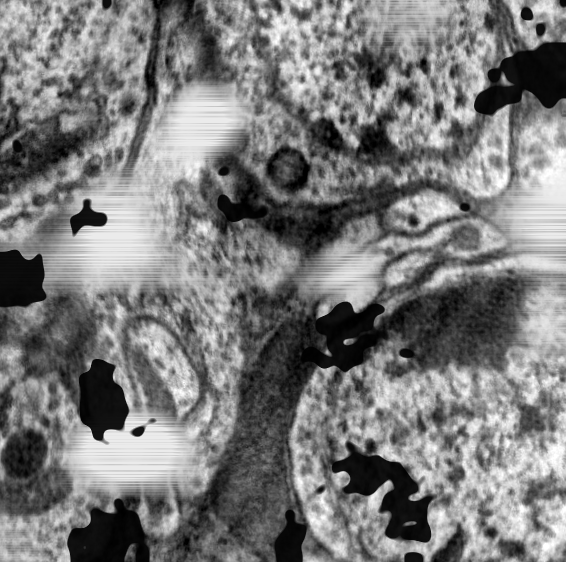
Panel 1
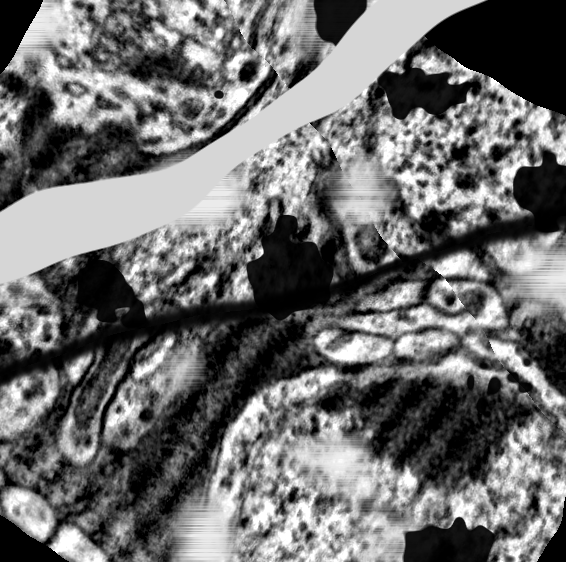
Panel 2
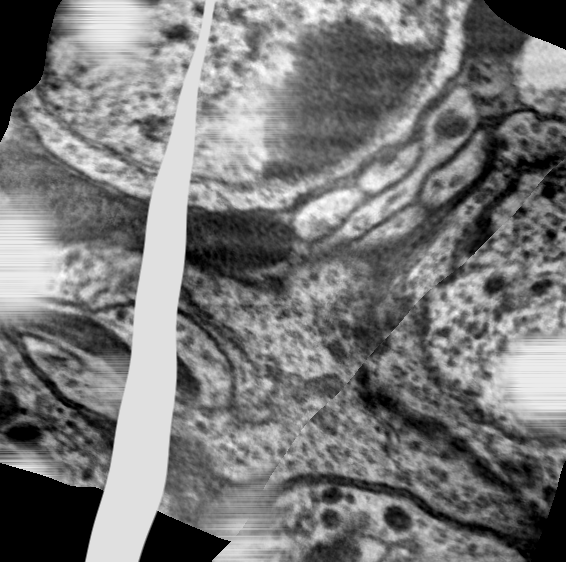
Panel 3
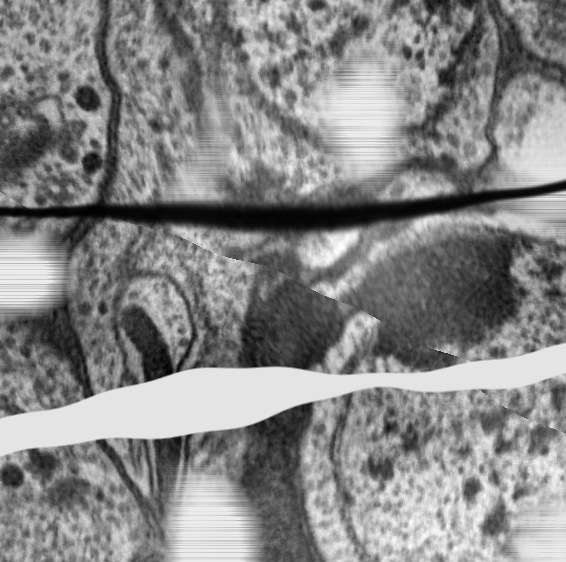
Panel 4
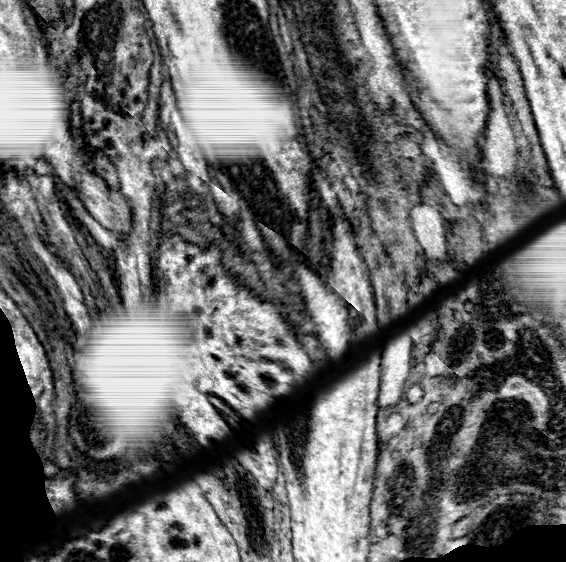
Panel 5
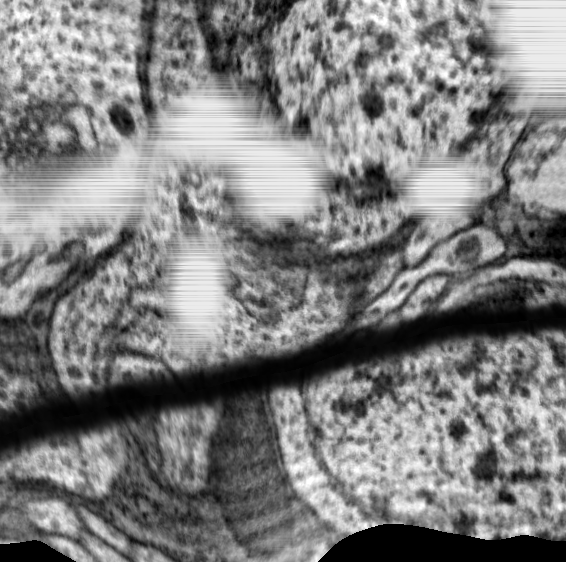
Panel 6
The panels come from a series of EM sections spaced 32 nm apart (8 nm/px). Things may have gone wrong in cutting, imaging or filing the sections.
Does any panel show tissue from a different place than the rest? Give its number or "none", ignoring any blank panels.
5

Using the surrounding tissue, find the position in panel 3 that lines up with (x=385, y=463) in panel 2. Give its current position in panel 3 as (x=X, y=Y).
(x=278, y=91)

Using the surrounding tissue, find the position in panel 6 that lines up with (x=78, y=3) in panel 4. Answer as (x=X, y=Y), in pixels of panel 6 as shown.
(x=117, y=16)

